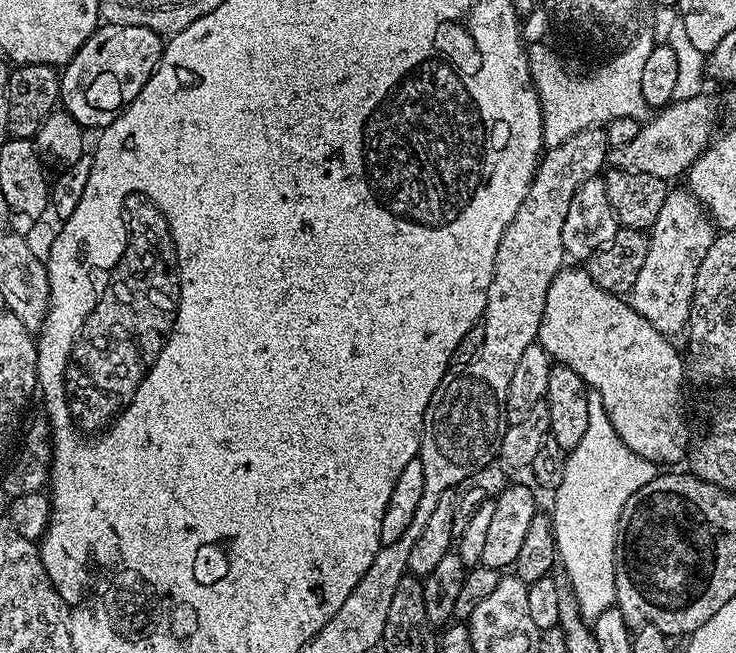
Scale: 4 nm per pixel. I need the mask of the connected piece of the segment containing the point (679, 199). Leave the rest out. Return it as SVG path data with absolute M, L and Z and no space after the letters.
M672 190L666 202L662 202L662 210L654 218L647 238L646 262L642 262L638 278L634 278L630 303L654 330L667 338L676 338L679 332L681 335L685 331L692 312L698 266L702 266L702 258L706 258L706 250L712 245L714 225L704 205L691 192Z

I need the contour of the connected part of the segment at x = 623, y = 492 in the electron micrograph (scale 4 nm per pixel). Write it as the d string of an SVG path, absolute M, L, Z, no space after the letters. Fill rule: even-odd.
M589 391L587 427L582 442L567 453L562 482L554 490L552 533L556 539L556 554L572 584L608 584L616 582L616 535L618 522L626 502L646 482L657 475L657 465L642 459L622 438L602 406L598 393Z

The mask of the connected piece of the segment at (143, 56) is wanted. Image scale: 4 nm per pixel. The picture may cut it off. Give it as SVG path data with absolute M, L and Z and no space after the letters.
M101 23L60 72L60 104L85 130L103 130L138 98L142 86L160 65L165 41L146 26Z

